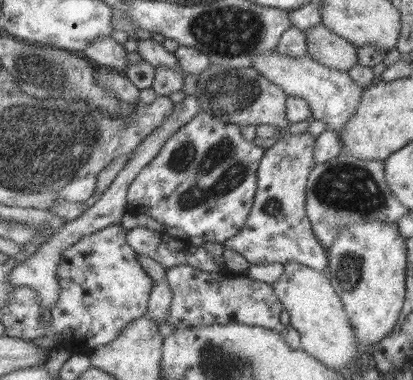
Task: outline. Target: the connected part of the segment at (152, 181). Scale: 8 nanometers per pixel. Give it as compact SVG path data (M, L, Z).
M198 112L164 141L159 153L132 179L127 188L125 212L146 214L159 224L180 228L189 237L201 236L204 241L222 245L244 226L253 204L257 166L264 149L246 141L238 125Z

